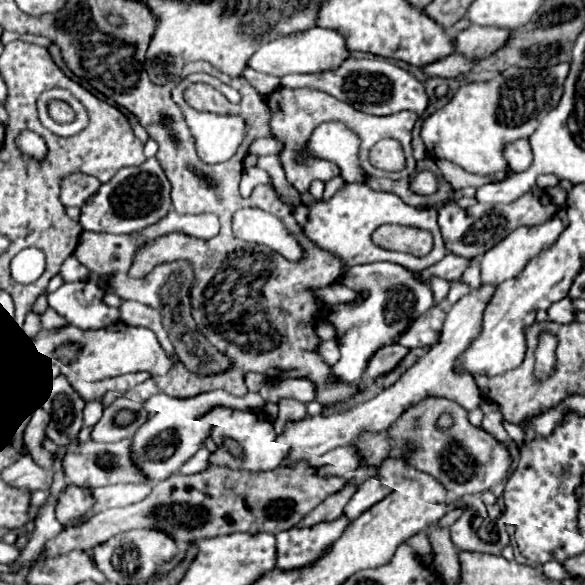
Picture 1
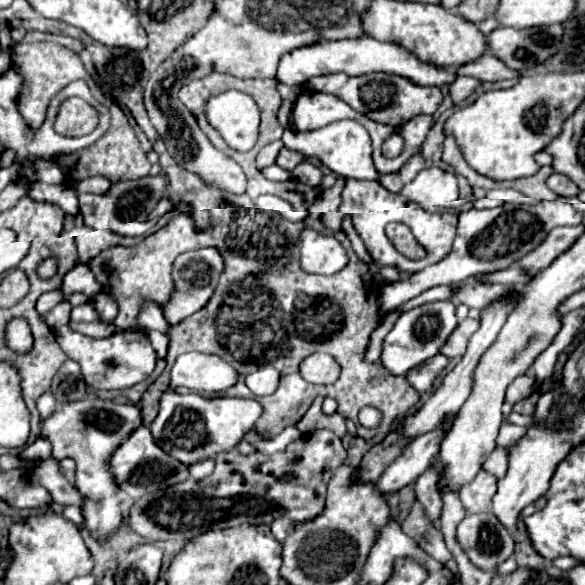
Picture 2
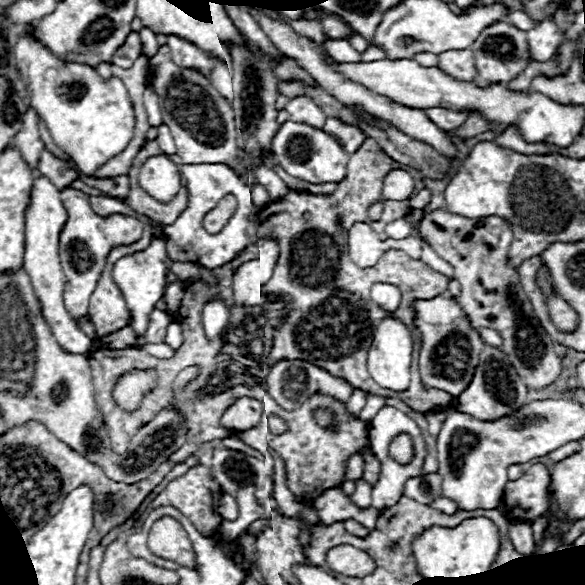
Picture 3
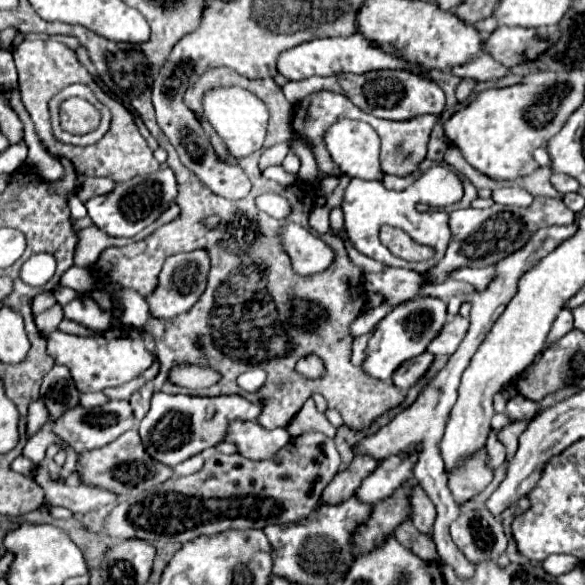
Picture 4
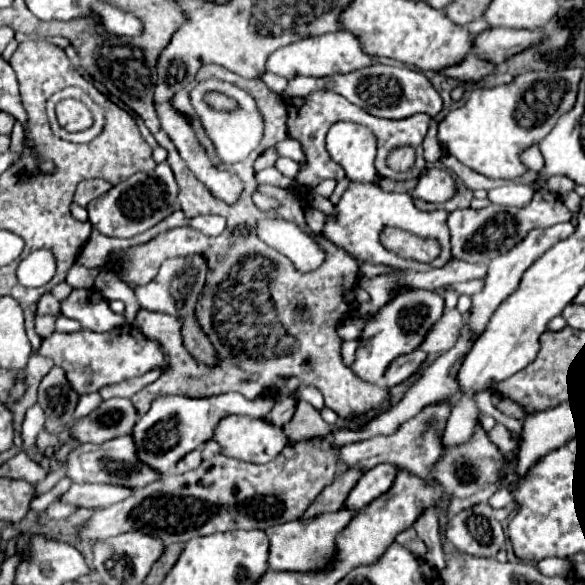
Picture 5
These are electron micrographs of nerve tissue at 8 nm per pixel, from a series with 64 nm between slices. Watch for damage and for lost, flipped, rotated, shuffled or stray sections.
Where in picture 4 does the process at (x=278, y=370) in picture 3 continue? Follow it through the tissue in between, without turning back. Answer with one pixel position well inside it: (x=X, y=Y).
(x=184, y=277)

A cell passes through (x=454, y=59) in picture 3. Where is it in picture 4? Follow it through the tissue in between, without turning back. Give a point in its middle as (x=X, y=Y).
(x=473, y=475)

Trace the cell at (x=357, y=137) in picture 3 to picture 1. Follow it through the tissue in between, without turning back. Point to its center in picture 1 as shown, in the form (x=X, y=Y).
(x=386, y=359)

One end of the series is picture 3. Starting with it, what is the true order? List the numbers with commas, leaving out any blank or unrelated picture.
3, 2, 4, 5, 1

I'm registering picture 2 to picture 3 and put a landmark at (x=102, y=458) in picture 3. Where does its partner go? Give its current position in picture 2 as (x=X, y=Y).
(x=175, y=72)

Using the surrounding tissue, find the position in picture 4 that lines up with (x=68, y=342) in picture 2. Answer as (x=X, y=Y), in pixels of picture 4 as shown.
(x=61, y=343)

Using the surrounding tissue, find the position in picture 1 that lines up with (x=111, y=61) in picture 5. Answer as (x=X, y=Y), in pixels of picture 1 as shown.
(x=103, y=58)

